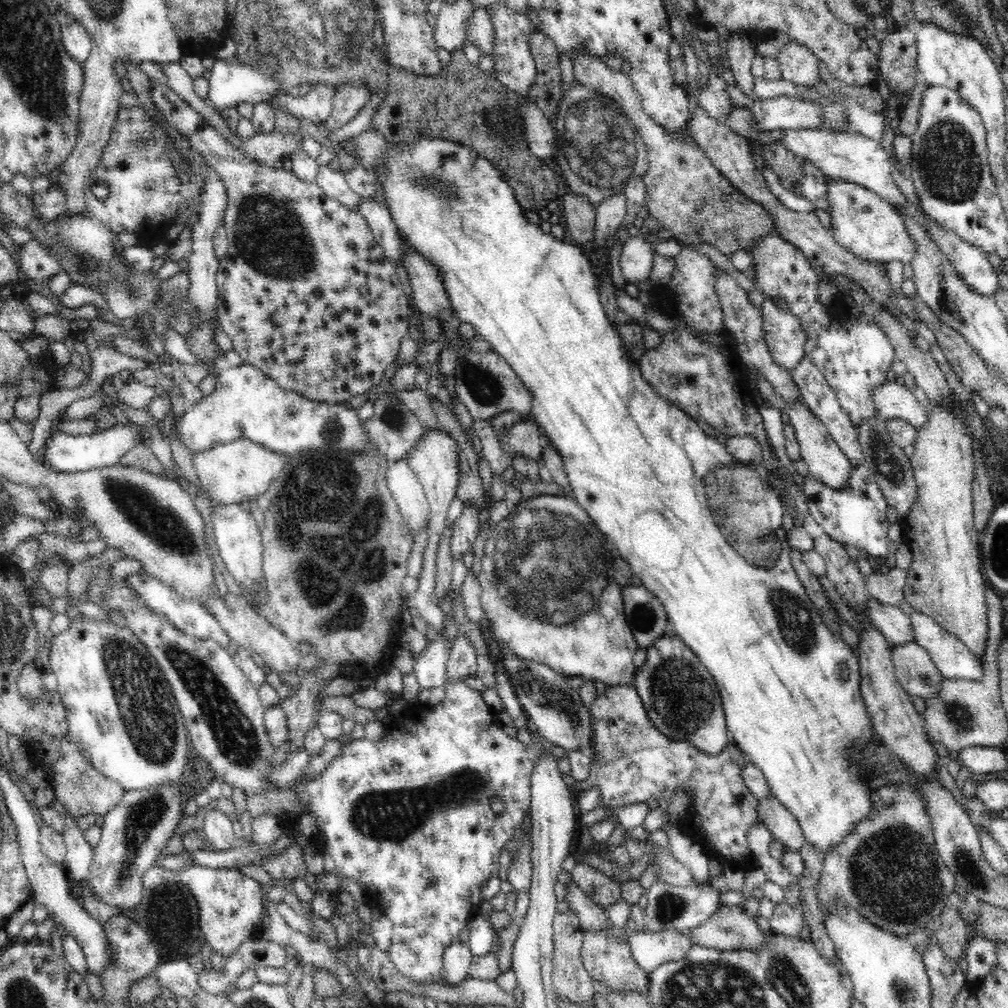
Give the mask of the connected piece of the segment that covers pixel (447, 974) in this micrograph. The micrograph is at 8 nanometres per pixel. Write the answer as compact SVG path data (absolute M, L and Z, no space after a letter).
M460 941L451 943L444 950L442 979L447 985L458 985L468 977L468 970L473 962L473 952L468 944Z

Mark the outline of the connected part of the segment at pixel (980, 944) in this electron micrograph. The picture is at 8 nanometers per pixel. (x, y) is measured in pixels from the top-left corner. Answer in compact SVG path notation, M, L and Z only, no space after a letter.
M982 937L969 938L966 948L966 961L969 967L966 980L969 986L974 987L991 974L994 966L997 965L997 947L1000 944L1000 941L995 942Z

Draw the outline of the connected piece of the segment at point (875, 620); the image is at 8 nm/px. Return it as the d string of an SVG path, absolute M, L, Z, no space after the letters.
M871 598L865 607L865 614L872 621L872 625L890 643L903 645L914 641L914 629L912 629L911 618L904 614L899 606L885 606Z

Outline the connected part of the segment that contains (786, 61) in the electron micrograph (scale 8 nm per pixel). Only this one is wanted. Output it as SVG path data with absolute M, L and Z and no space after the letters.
M790 40L778 54L779 72L784 80L802 84L811 83L821 72L821 63L802 44Z

